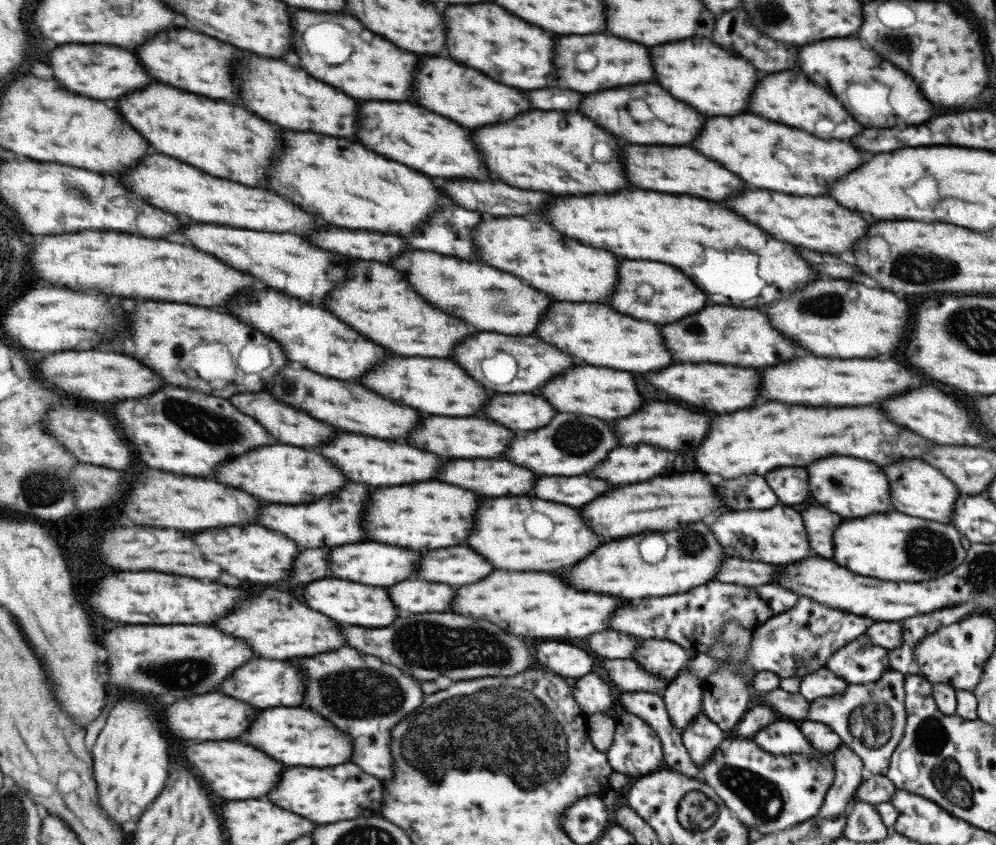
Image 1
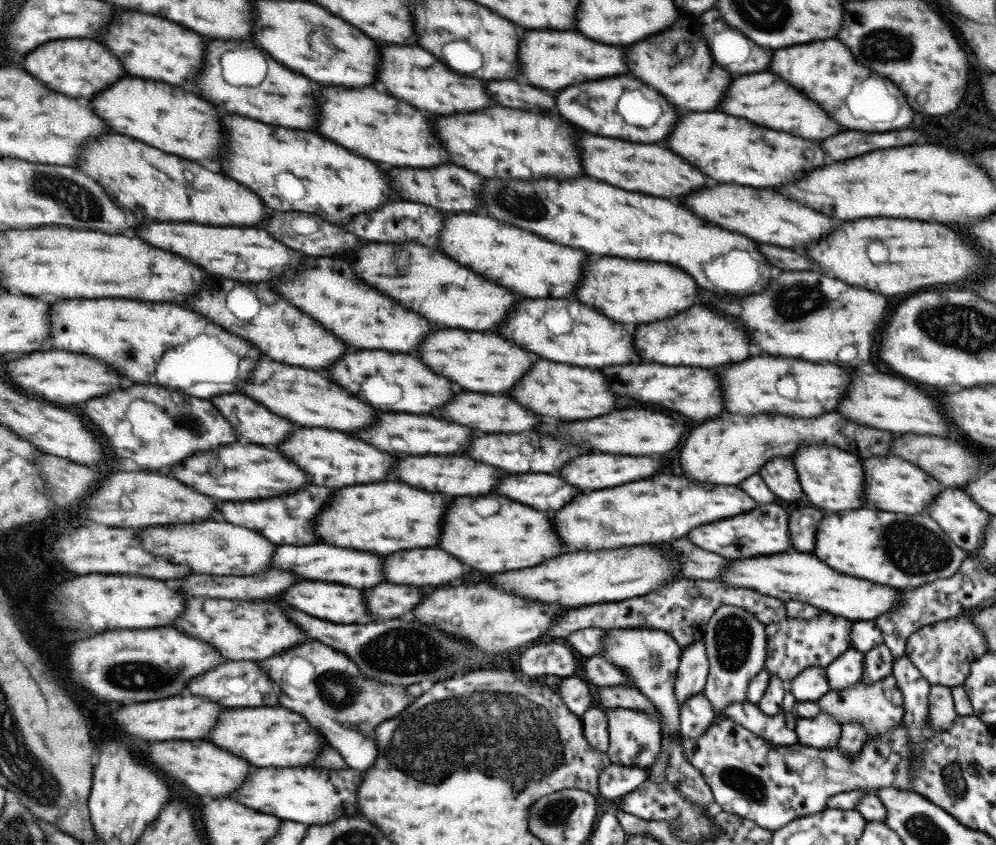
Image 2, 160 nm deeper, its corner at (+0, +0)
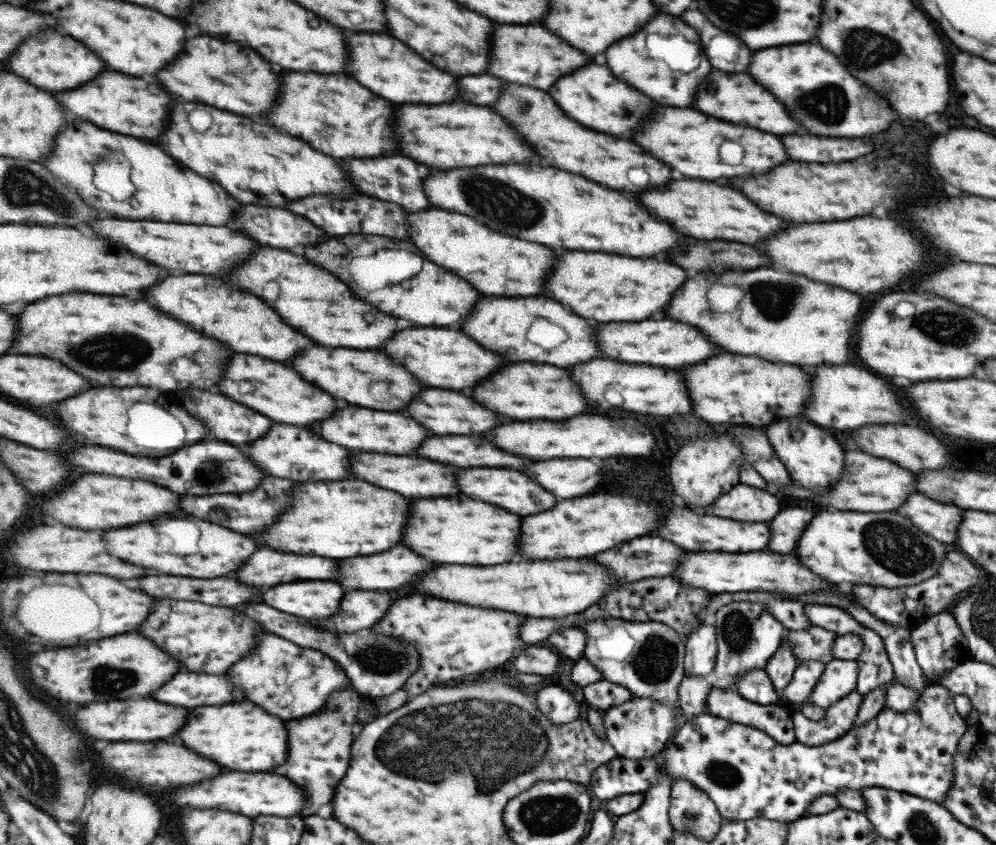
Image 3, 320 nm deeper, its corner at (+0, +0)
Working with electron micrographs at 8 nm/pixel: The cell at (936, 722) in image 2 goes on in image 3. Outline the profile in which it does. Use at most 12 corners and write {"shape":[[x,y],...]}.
{"shape":[[928,684],[819,746],[710,715],[591,794],[664,772],[722,818],[793,822],[814,798],[896,790],[942,804],[966,729]]}

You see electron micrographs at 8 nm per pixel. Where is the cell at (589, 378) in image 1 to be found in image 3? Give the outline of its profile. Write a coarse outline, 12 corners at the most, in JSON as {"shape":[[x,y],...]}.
{"shape":[[503,366],[471,398],[513,420],[587,410],[563,368]]}

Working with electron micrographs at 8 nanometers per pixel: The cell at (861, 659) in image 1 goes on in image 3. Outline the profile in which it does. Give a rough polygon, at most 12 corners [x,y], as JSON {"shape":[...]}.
{"shape":[[831,659],[806,703],[827,709],[854,691],[854,660]]}

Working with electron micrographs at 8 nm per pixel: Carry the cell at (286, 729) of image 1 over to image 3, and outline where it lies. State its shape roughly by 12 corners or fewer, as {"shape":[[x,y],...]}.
{"shape":[[245,699],[195,707],[179,740],[225,768],[287,760],[285,719]]}

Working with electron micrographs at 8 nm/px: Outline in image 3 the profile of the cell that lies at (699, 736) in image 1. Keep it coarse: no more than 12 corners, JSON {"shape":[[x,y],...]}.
{"shape":[[709,678],[681,679],[676,695],[686,720],[706,712]]}

